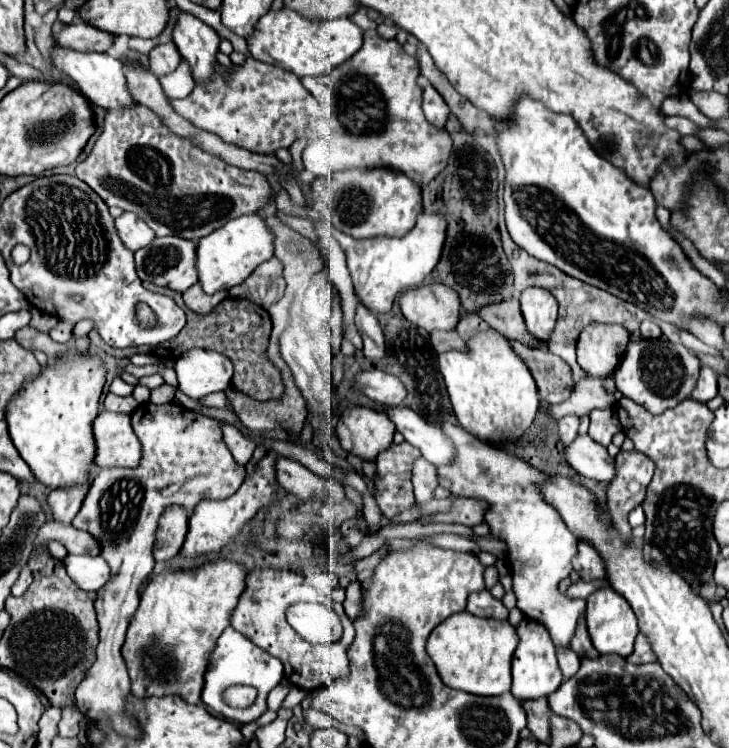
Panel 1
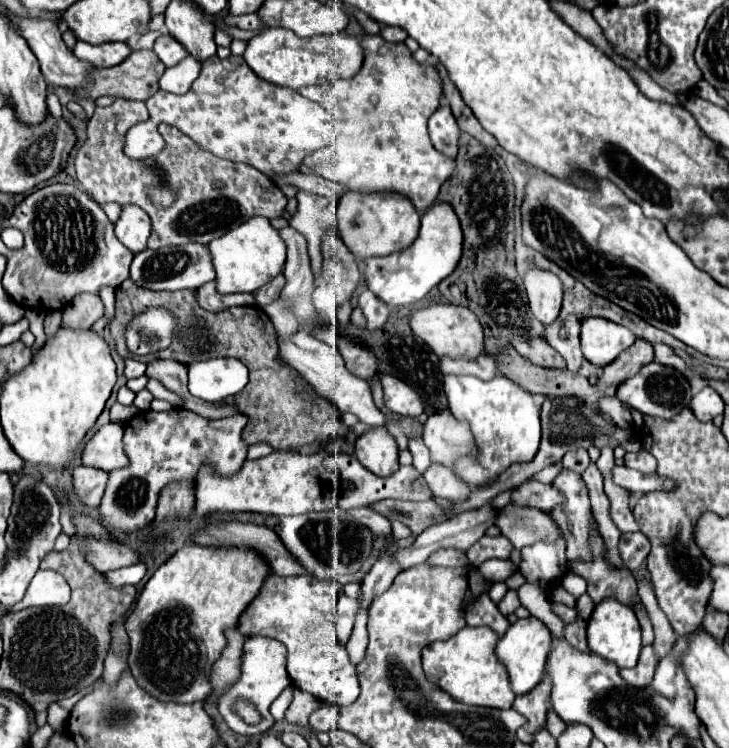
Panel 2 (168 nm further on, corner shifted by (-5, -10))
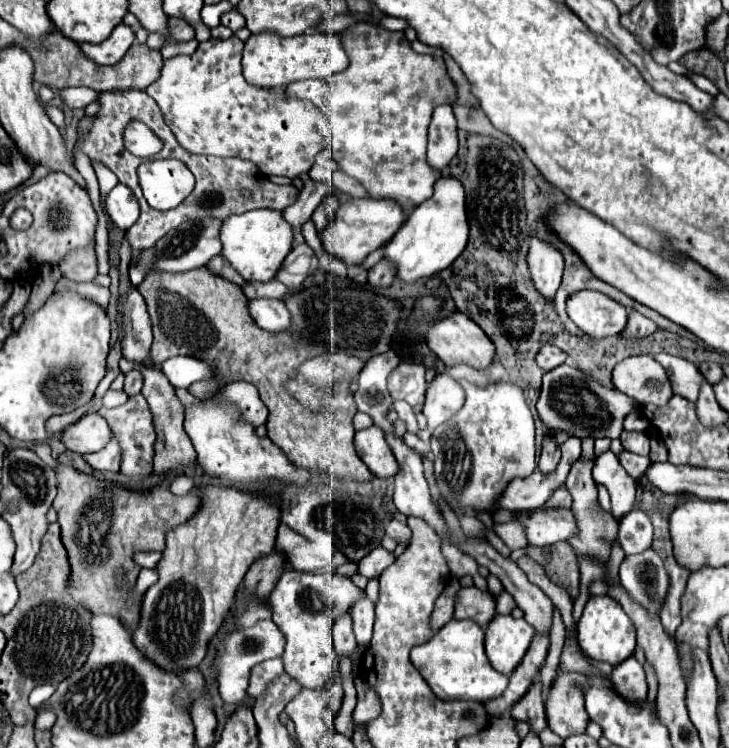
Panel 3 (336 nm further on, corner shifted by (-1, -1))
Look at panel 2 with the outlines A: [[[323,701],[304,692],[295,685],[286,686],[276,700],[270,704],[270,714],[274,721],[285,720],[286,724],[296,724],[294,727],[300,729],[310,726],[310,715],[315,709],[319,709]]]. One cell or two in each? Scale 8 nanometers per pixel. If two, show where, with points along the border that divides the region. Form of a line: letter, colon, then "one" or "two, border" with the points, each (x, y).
A: two, border (295, 687), (289, 705), (285, 709), (284, 719)

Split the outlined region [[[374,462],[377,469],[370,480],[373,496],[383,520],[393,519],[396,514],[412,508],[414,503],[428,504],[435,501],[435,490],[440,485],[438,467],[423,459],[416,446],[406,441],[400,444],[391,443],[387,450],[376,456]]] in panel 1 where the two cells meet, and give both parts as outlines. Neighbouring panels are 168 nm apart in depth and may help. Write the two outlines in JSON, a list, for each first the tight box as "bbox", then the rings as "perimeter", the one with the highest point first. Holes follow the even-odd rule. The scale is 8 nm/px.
[{"bbox":[371,442,422,520],"perimeter":[[[401,442],[400,444],[391,443],[391,446],[379,453],[374,460],[377,465],[375,474],[371,478],[371,486],[373,486],[373,496],[377,503],[378,510],[381,511],[383,520],[393,519],[396,514],[400,514],[404,510],[408,510],[416,503],[414,498],[414,488],[412,486],[412,477],[414,463],[422,457],[416,446],[412,446],[409,442]]]},{"bbox":[412,457,440,504],"perimeter":[[[420,457],[414,463],[412,486],[416,503],[428,504],[435,501],[435,490],[440,485],[438,467]]]}]

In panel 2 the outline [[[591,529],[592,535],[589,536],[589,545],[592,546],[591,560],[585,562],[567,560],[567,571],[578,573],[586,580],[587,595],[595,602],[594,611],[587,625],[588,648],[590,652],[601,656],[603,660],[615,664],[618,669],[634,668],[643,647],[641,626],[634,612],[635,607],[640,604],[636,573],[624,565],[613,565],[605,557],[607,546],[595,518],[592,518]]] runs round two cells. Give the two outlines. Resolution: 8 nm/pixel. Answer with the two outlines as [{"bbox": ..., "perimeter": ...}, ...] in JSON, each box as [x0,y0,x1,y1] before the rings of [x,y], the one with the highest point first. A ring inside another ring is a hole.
[{"bbox":[567,518,640,609],"perimeter":[[[592,518],[591,529],[592,535],[589,536],[589,545],[592,546],[591,560],[585,562],[572,562],[567,560],[567,571],[578,573],[586,580],[587,595],[595,602],[595,605],[600,604],[600,602],[603,602],[605,599],[611,598],[618,600],[620,604],[629,606],[630,609],[635,609],[635,607],[640,604],[637,586],[638,580],[635,579],[636,573],[633,573],[624,565],[613,565],[613,563],[605,557],[607,546],[605,545],[605,540],[602,539],[597,519],[595,518]]]},{"bbox":[587,598,643,669],"perimeter":[[[611,598],[595,605],[587,625],[587,643],[590,652],[612,662],[618,669],[634,668],[643,647],[641,626],[634,609]]]}]

